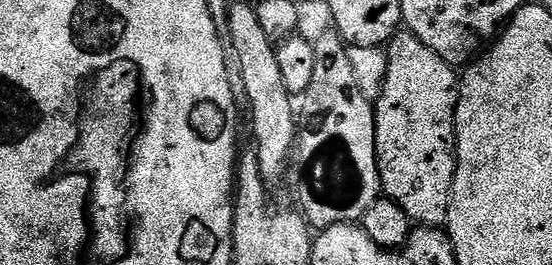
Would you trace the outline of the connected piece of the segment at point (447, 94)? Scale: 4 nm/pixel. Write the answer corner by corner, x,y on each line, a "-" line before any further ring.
414,42
413,47
393,47
388,48
389,64
387,65
387,77
385,78
385,88
381,98
376,100
375,114
377,116
377,128
375,129
375,145
377,146
377,171
381,174
381,191
394,203
398,203
407,213
407,217
414,224
423,227
440,228
449,218
449,194
453,188
453,174
457,168
457,136
455,134
455,120
457,118
457,97
459,94
459,75
454,68
450,67
443,57
439,57
431,49
427,49
423,44

